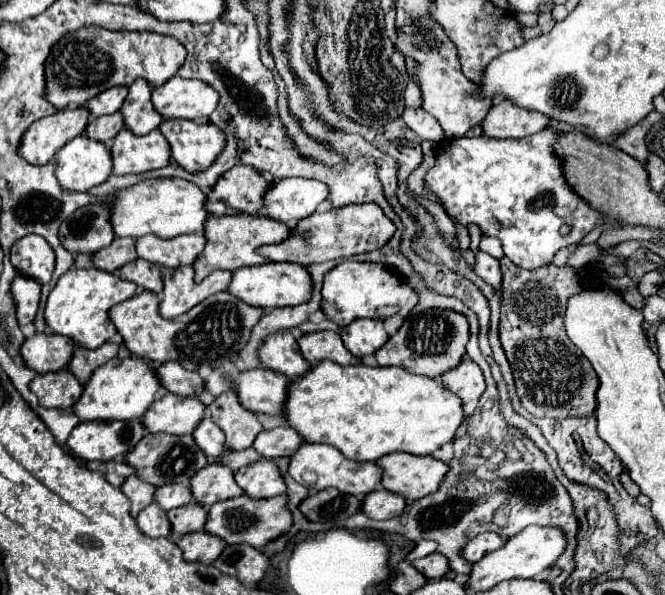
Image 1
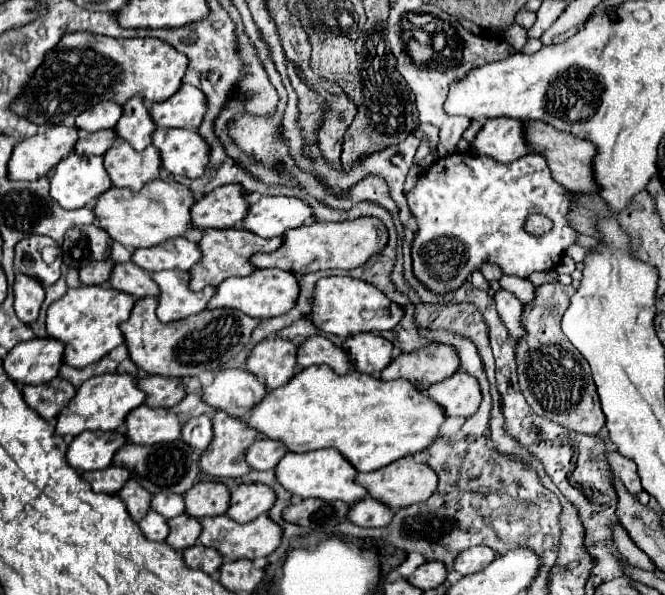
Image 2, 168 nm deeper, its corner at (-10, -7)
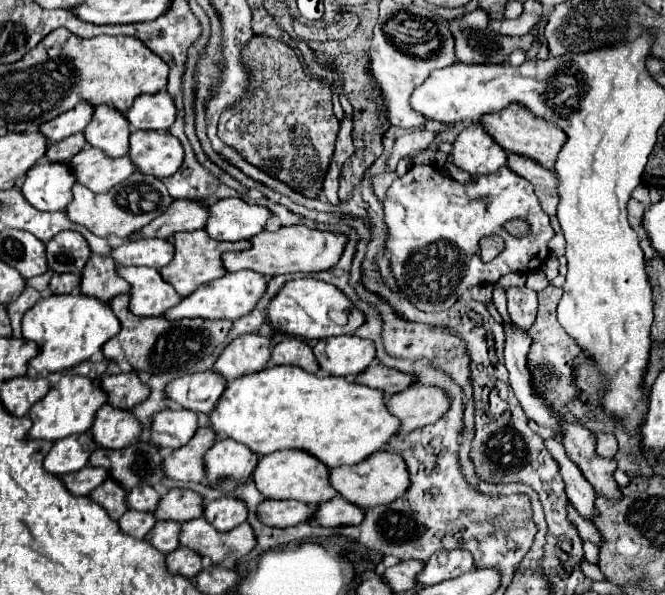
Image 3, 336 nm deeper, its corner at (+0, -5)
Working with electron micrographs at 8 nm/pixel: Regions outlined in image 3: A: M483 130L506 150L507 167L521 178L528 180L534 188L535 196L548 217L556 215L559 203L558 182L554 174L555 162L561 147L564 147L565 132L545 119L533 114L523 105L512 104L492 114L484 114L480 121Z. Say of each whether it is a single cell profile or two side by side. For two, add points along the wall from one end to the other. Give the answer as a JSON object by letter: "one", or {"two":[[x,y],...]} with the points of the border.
{"A":{"two":[[508,153],[519,153],[522,156],[531,157],[542,166],[553,171]]}}

